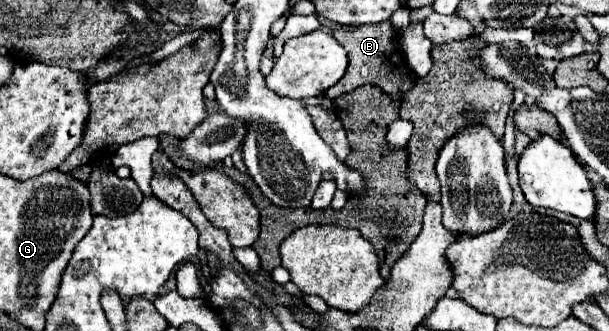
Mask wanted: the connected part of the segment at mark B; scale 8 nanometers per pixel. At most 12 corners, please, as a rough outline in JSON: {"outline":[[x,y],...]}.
{"outline":[[392,20],[334,28],[346,74],[326,96],[384,86],[396,100],[414,86]]}

